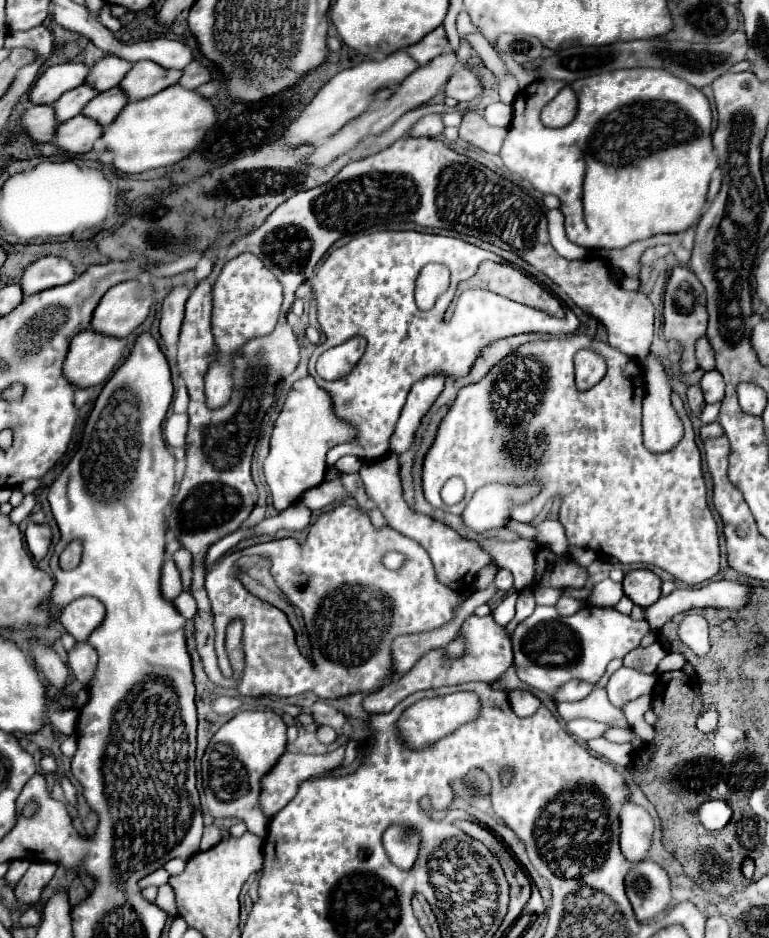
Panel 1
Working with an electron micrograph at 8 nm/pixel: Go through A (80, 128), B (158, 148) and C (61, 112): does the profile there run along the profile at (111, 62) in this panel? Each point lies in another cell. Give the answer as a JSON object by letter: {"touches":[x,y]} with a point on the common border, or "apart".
{"A":"apart","B":"apart","C":{"touches":[91,86]}}

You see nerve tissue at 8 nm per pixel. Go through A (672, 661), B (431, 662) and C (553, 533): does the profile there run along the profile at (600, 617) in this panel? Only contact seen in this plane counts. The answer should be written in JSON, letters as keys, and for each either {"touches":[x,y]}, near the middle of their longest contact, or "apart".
{"A":"apart","B":{"touches":[511,649]},"C":"apart"}

